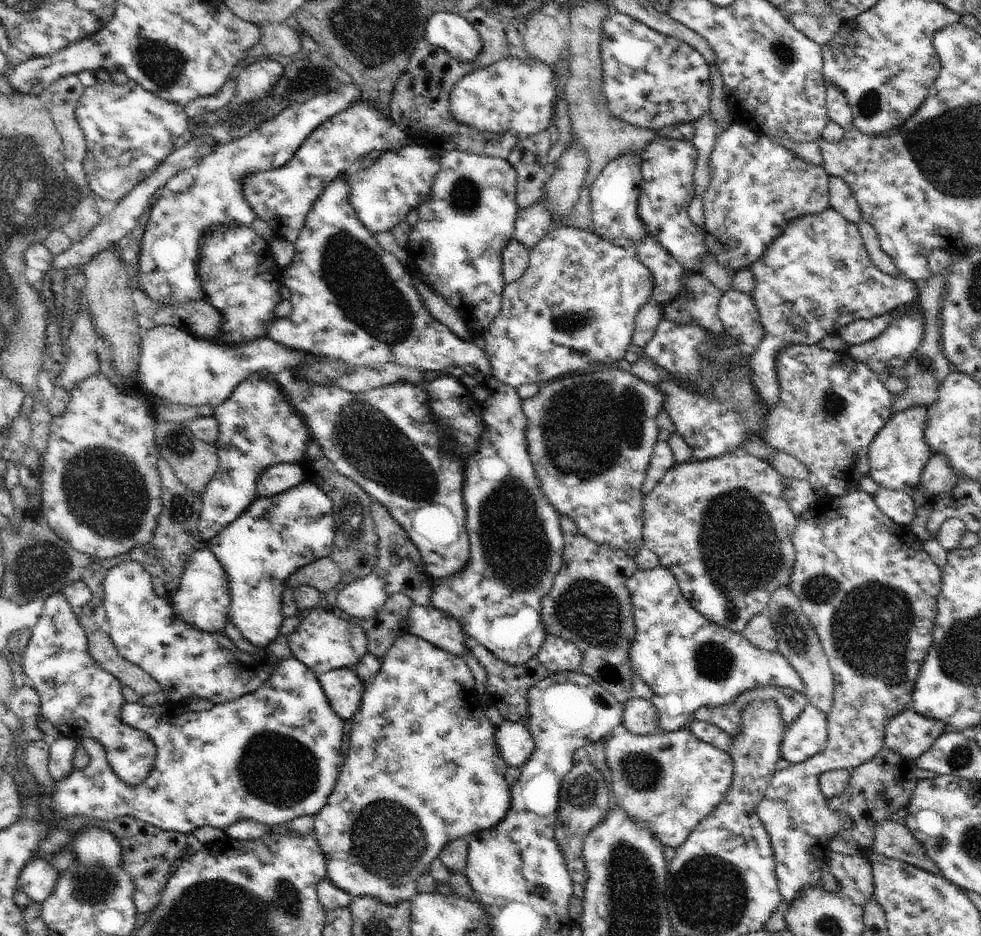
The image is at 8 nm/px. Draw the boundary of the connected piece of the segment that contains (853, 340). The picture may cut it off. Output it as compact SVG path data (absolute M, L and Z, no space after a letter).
M894 310L869 319L854 320L848 326L844 326L839 334L848 346L864 344L866 341L880 336L888 328L888 324L892 322L892 314L894 314Z

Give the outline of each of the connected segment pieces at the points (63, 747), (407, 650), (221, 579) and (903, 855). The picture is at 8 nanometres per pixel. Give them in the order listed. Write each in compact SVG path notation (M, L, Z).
M59 736L57 740L49 740L51 747L49 748L48 770L55 782L66 780L66 776L70 776L75 771L73 766L73 757L79 742Z
M412 633L398 635L394 639L394 644L381 660L380 672L373 678L370 685L366 686L362 696L360 710L352 718L352 728L348 730L348 747L345 752L344 764L340 768L340 774L336 778L336 784L327 798L327 804L315 816L314 833L317 834L317 842L326 857L326 878L344 892L352 896L370 896L378 898L380 902L396 906L400 902L410 901L417 893L416 882L422 874L428 873L430 865L439 856L442 848L458 840L458 838L468 838L472 832L482 832L492 826L496 826L500 820L506 818L512 796L504 773L508 770L508 765L496 746L496 727L484 715L480 696L475 684L475 678L465 659L454 656L430 642L414 636Z
M208 548L193 552L186 563L178 592L171 598L174 615L186 624L202 632L224 632L226 620L229 620L230 588L228 576L214 553Z
M895 819L882 820L874 826L872 852L910 863L936 876L943 876L936 863L926 856L922 844L910 834L910 830L904 824L898 823Z

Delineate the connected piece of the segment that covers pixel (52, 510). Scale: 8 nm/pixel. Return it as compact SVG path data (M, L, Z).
M102 373L92 374L74 386L66 410L49 426L47 447L36 470L42 490L39 513L56 536L76 550L104 560L152 540L162 512L155 421L146 404L120 394Z

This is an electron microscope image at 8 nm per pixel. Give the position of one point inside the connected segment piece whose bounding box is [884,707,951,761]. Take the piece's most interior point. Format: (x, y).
(910, 734)

